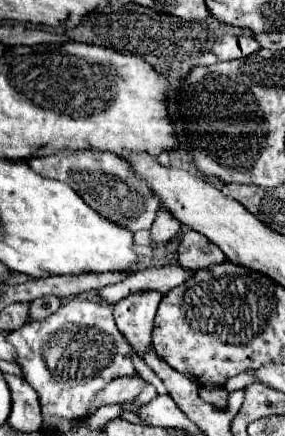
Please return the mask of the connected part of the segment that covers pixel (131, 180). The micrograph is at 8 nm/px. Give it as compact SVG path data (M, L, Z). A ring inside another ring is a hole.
M59 151L51 157L35 157L35 159L29 159L27 161L31 165L33 171L37 171L39 175L47 177L47 179L57 179L57 181L63 181L67 185L71 185L71 189L95 211L99 211L101 217L109 219L109 221L115 221L117 225L123 225L125 229L129 229L131 233L139 231L139 229L151 229L153 221L155 221L155 215L159 211L159 197L155 197L149 189L147 189L147 183L131 169L131 165L125 163L125 159L117 157L115 153L103 153L103 151L77 151L77 153L65 153L65 151Z

